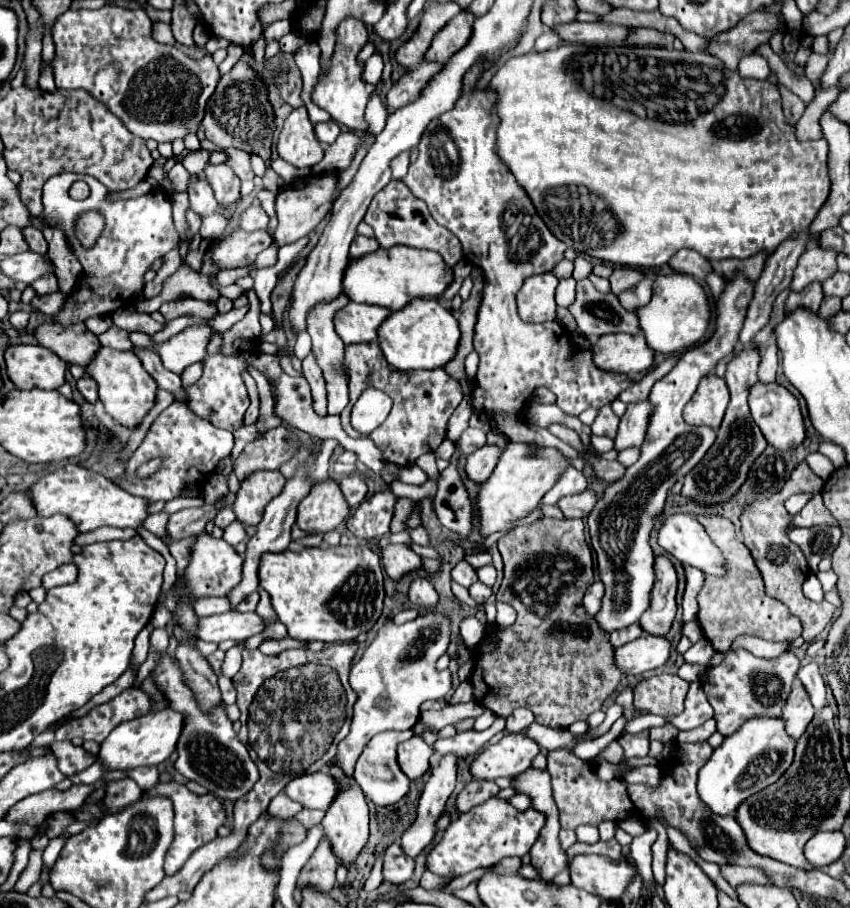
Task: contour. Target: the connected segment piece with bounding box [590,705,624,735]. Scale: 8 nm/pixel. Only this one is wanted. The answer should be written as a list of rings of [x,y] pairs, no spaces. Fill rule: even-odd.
[[[612,705],[608,711],[606,711],[606,719],[604,719],[604,723],[600,725],[600,727],[596,727],[596,729],[590,729],[590,733],[594,733],[594,735],[602,735],[602,733],[606,733],[610,727],[612,727],[612,723],[622,715],[624,711],[618,707],[618,705]]]

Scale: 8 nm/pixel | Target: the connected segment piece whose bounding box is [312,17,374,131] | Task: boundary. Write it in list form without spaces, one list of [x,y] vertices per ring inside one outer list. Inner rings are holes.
[[[348,17],[338,25],[336,31],[336,51],[334,51],[334,59],[330,65],[330,71],[326,71],[326,79],[320,79],[314,93],[312,93],[312,101],[322,107],[324,111],[330,113],[330,117],[340,123],[346,125],[348,129],[366,129],[366,121],[364,121],[364,109],[368,103],[370,93],[374,91],[374,85],[368,85],[360,79],[360,73],[364,69],[364,65],[360,65],[356,61],[356,55],[360,53],[360,49],[366,45],[368,41],[368,33],[362,21]]]

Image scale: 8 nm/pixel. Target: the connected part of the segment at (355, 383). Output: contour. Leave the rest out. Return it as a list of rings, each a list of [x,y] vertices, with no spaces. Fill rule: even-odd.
[[[358,343],[346,347],[346,365],[350,369],[350,403],[342,411],[342,427],[350,437],[360,437],[360,433],[350,425],[350,411],[360,393],[366,387],[376,387],[392,397],[394,405],[388,419],[370,433],[374,445],[382,451],[386,463],[400,467],[414,465],[416,459],[424,453],[434,453],[440,443],[446,439],[446,425],[454,409],[462,401],[462,389],[456,379],[452,379],[444,369],[442,371],[396,371],[384,359],[384,353],[378,343]]]

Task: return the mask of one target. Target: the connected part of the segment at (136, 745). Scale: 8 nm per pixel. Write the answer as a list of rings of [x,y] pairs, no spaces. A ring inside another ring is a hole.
[[[162,709],[156,713],[148,713],[144,717],[138,717],[134,721],[120,723],[108,737],[106,741],[100,743],[98,751],[98,761],[106,771],[114,769],[136,769],[136,767],[152,767],[170,757],[170,753],[176,747],[178,735],[182,731],[182,715],[170,709]]]

